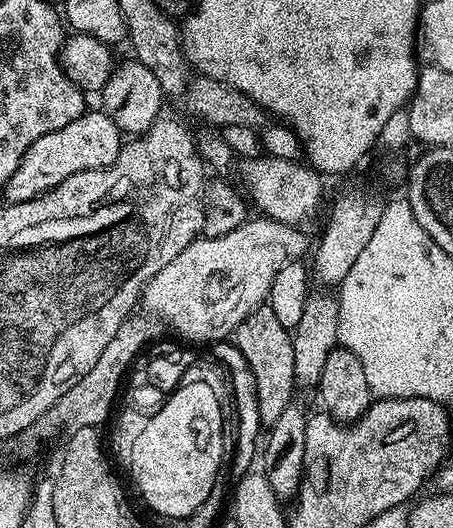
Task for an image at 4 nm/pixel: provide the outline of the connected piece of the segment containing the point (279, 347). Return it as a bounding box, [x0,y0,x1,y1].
[231,305,295,425]

